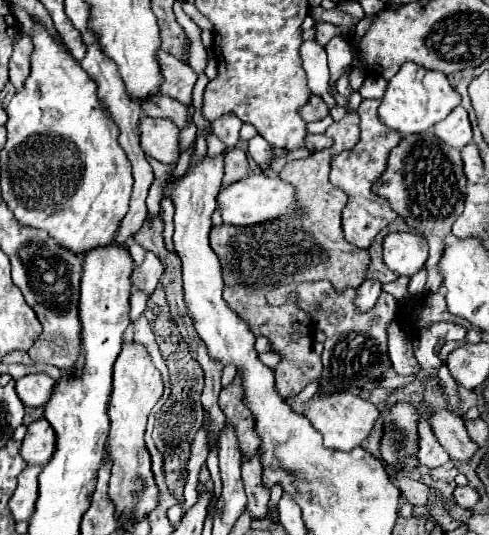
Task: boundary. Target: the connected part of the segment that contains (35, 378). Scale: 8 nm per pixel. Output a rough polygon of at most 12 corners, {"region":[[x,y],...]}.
{"region":[[47,374],[17,380],[25,406],[43,406],[55,380]]}

